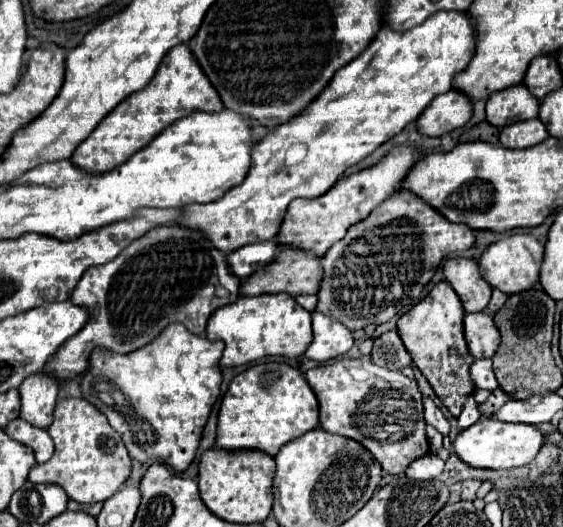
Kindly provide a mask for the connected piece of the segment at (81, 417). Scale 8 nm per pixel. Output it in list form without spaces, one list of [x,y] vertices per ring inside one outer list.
[[[59,400],[47,432],[55,442],[55,454],[45,464],[35,464],[31,468],[31,482],[57,484],[67,492],[71,500],[81,504],[97,504],[111,498],[127,480],[131,472],[131,456],[121,442],[121,436],[109,426],[107,418],[87,400]]]

